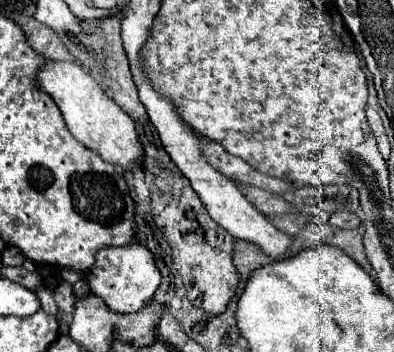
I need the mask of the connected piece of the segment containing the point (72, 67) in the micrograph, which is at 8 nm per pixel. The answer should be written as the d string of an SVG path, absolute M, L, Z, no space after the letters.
M47 60L43 68L37 72L35 80L39 88L55 100L69 132L73 132L73 136L81 144L99 152L103 160L113 162L119 170L125 168L133 170L135 164L141 164L143 148L137 140L133 120L129 120L129 116L105 94L97 80L89 72L85 72L79 64L65 60Z

